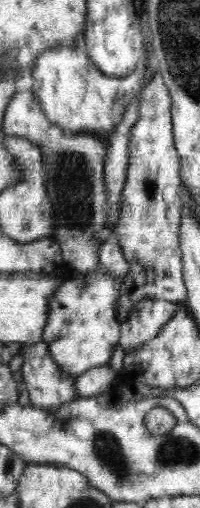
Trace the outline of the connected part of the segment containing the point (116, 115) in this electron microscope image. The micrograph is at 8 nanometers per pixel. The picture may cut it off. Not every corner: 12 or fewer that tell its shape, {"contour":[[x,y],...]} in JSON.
{"contour":[[48,48],[32,68],[47,119],[105,138],[144,82],[104,74],[87,51]]}

